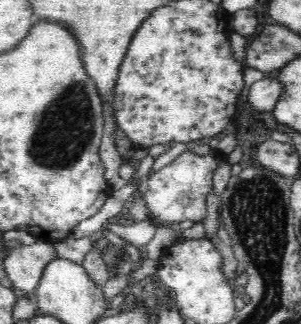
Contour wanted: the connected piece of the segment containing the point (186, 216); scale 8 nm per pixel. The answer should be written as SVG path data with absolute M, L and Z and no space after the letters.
M179 144L172 145L158 158L134 161L138 169L135 175L143 179L147 191L143 194L147 214L156 225L177 226L181 221L190 220L195 223L205 220L206 199L209 191L213 191L213 171L221 165L224 157L210 152L207 155L197 155L181 151Z

